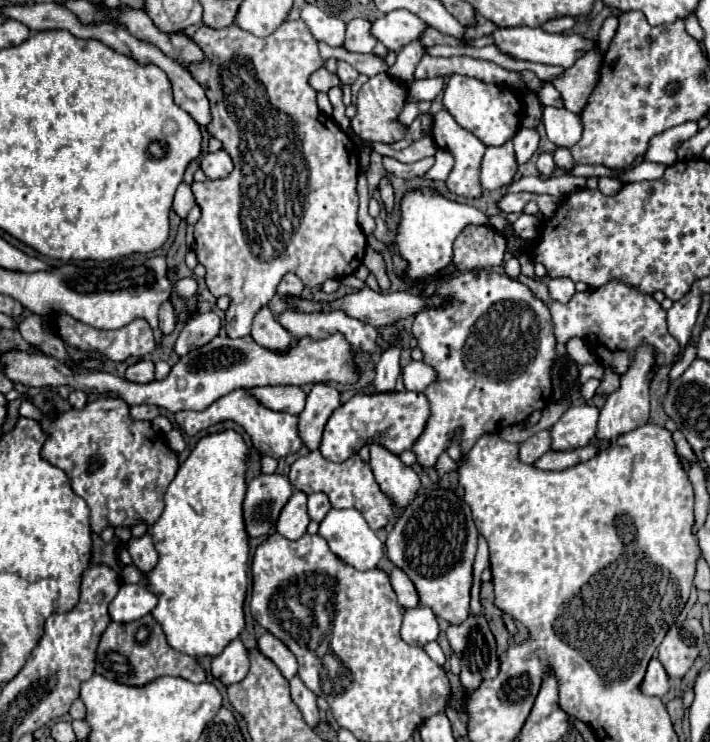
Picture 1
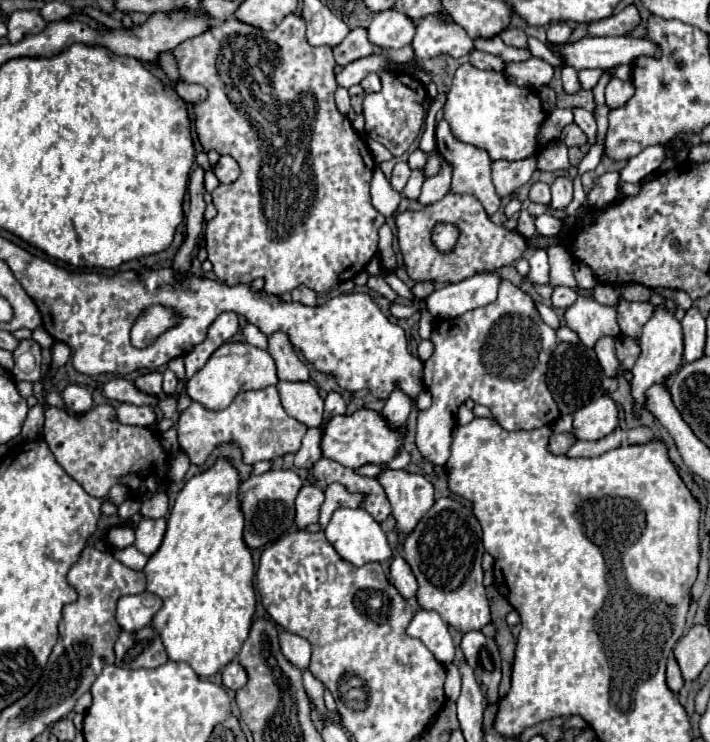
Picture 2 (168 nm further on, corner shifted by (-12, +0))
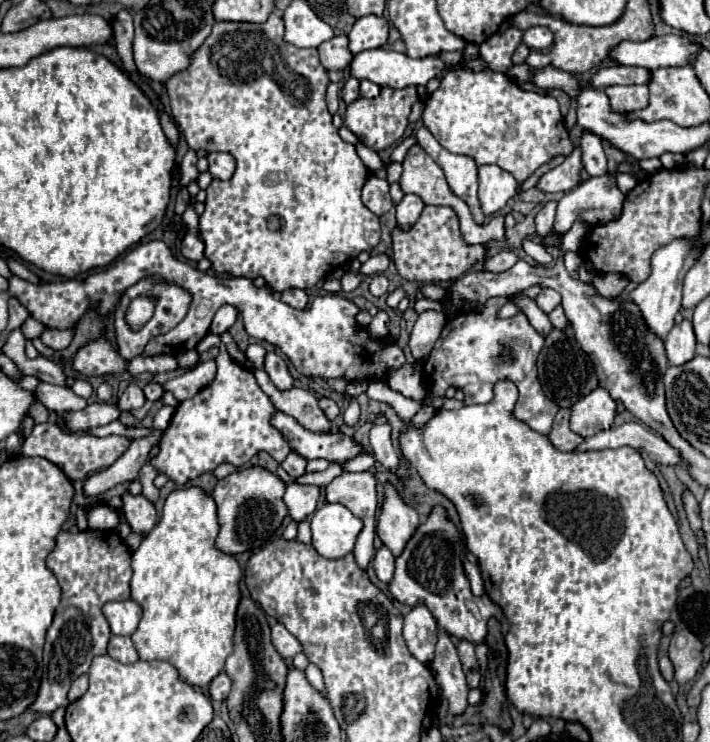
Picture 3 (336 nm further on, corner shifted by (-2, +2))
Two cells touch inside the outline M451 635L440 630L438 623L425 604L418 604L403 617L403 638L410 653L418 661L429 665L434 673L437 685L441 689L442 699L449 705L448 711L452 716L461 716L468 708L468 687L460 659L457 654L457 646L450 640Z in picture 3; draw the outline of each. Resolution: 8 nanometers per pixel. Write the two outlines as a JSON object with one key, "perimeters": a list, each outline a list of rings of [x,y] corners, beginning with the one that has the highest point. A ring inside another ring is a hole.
{"perimeters":[[[[418,604],[403,617],[403,638],[418,661],[431,665],[438,643],[439,626],[428,607]]],[[[440,630],[438,643],[431,662],[437,685],[441,689],[442,699],[449,705],[448,711],[452,716],[461,716],[468,708],[468,687],[460,659],[457,654],[457,646],[450,640],[451,635]]]]}

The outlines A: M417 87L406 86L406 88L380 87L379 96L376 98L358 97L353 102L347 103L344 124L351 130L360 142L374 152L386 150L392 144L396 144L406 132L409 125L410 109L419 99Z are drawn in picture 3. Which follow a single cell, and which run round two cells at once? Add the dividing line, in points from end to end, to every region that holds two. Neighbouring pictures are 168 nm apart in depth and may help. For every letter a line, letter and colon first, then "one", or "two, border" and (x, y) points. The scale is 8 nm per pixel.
A: one

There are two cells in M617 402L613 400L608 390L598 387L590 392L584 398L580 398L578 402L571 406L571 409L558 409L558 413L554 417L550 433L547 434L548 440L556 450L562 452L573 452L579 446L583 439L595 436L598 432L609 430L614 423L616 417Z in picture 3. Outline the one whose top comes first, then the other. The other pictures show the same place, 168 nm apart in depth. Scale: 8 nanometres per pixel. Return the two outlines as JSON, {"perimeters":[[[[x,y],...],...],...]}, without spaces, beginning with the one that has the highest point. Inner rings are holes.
{"perimeters":[[[[596,388],[571,406],[570,430],[582,439],[609,430],[617,414],[616,404],[608,390]]],[[[558,409],[558,413],[554,417],[550,433],[547,434],[548,440],[556,450],[562,452],[573,452],[583,441],[581,436],[570,430],[569,419],[571,409]]]]}

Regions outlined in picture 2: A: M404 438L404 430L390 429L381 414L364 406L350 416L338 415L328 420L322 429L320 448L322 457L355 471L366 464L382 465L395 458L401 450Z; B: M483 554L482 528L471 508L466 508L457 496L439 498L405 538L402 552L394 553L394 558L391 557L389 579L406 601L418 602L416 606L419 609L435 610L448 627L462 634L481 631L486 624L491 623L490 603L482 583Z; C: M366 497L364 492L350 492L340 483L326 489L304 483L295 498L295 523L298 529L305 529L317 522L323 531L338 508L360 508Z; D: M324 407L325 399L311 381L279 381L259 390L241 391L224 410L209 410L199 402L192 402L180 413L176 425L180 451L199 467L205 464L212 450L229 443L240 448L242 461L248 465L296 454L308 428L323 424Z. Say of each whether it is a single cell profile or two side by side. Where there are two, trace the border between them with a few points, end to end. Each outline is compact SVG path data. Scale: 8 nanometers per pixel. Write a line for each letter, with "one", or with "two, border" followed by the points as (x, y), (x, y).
A: one
B: two, border (401, 553), (417, 582), (414, 600)
C: two, border (325, 489), (324, 499), (319, 507), (317, 522)
D: two, border (275, 385), (283, 409), (289, 415), (301, 421), (307, 428)

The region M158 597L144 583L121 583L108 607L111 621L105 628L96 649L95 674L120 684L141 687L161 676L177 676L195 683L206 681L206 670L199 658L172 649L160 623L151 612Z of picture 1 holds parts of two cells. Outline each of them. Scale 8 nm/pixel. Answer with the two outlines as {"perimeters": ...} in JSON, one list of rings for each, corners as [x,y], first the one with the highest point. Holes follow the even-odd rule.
{"perimeters":[[[[121,583],[116,597],[108,607],[111,621],[129,623],[151,613],[158,602],[154,592],[144,583]]],[[[151,613],[136,621],[123,623],[110,621],[96,649],[95,674],[120,684],[141,687],[161,676],[177,676],[195,683],[206,681],[206,670],[199,658],[184,655],[172,649],[160,623]]]]}

